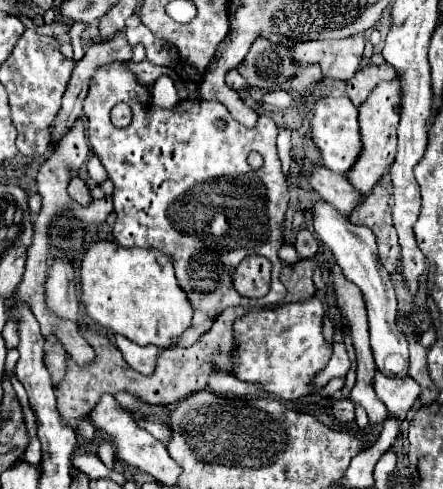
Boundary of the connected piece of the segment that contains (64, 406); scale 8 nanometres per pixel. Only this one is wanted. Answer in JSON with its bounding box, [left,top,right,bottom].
[56,315,238,423]

